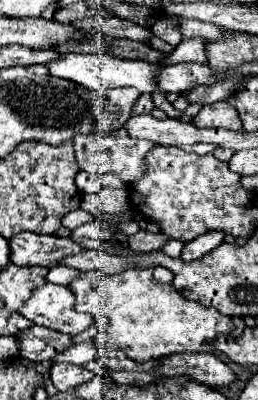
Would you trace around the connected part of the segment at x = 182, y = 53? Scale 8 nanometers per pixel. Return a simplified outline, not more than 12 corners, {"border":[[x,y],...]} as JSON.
{"border":[[203,40],[181,44],[159,64],[199,62],[207,64]]}

